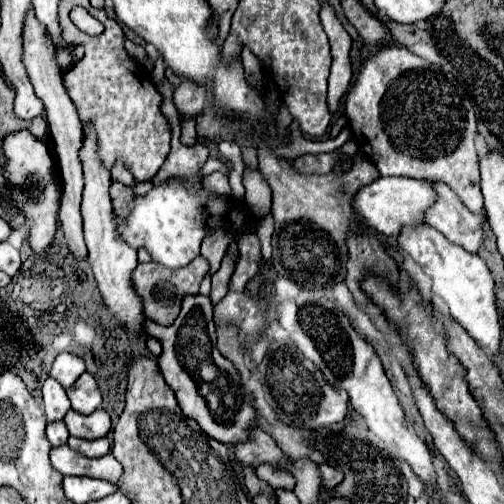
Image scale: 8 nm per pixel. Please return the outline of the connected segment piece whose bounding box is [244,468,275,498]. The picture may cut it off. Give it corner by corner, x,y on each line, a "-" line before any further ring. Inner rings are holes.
244,468
244,484
246,484
246,490
252,498
258,494
275,493
271,486
262,481
262,478
258,478
258,474
254,474
254,470
250,470
250,468

